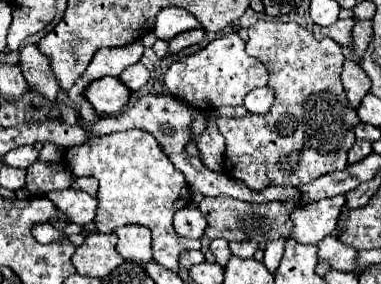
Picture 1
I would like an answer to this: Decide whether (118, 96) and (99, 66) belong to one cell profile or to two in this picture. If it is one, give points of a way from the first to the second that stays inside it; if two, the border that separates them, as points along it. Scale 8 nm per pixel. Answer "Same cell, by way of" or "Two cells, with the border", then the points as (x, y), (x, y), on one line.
Two cells, with the border (97, 114), (88, 101), (84, 99), (84, 89), (87, 89), (92, 81), (102, 77), (112, 76), (119, 78)

